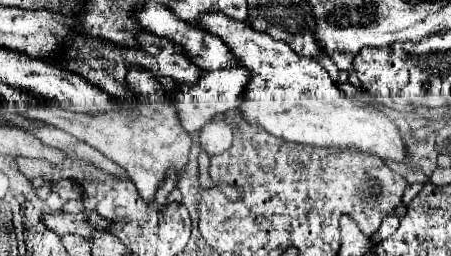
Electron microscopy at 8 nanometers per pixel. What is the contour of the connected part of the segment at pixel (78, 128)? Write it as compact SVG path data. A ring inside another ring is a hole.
M132 69L128 73L128 85L132 91L138 93L138 105L132 109L120 109L114 113L98 113L98 115L84 115L84 113L72 113L64 109L50 107L46 101L38 99L36 107L30 107L26 117L34 121L42 121L48 125L54 125L80 141L86 141L88 145L102 151L108 159L124 167L136 185L138 193L144 197L144 201L156 199L156 189L174 173L182 175L188 163L188 155L192 149L192 137L182 127L182 121L174 109L174 103L166 95L164 87L152 75L150 71L138 71Z

